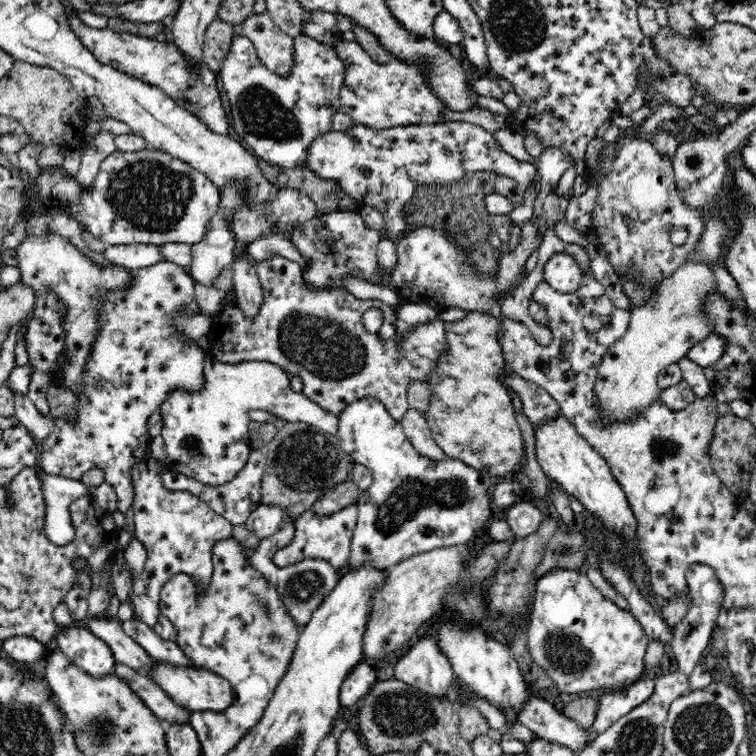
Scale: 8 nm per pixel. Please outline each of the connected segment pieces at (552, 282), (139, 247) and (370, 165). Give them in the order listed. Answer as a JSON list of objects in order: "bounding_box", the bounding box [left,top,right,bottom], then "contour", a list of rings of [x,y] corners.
[{"bounding_box":[544,252,583,294],"contour":[[[567,252],[555,253],[544,265],[544,281],[561,294],[574,294],[583,282],[578,262]]]},{"bounding_box":[103,244,164,270],"contour":[[[151,244],[107,245],[103,250],[103,255],[114,265],[134,270],[154,266],[164,261],[160,247]]]},{"bounding_box":[307,121,538,241],"contour":[[[446,121],[431,125],[408,125],[395,126],[390,129],[374,129],[362,124],[354,124],[348,130],[332,130],[326,134],[316,136],[308,146],[307,168],[316,173],[320,178],[334,181],[350,197],[368,198],[376,196],[376,207],[378,202],[384,206],[384,227],[392,241],[397,241],[398,236],[409,230],[408,223],[402,212],[408,213],[411,208],[405,206],[414,196],[414,190],[418,186],[428,184],[450,184],[464,178],[466,174],[479,171],[494,172],[512,178],[527,189],[538,180],[537,166],[529,162],[518,161],[506,153],[500,143],[494,139],[491,132],[484,130],[470,122]]]}]

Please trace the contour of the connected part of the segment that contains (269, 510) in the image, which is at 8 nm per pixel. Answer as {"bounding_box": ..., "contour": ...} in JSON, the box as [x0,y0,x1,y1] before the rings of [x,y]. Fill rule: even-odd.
{"bounding_box":[245,504,294,539],"contour":[[[261,504],[253,510],[246,519],[245,526],[255,536],[262,539],[272,536],[274,531],[280,530],[282,524],[294,525],[294,517],[288,515],[284,509],[274,505]]]}

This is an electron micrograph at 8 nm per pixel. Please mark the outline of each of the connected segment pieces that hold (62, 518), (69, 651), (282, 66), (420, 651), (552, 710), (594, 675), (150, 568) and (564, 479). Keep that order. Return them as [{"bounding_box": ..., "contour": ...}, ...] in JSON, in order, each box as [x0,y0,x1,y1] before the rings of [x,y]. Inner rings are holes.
[{"bounding_box":[37,471,91,545],"contour":[[[37,471],[42,481],[42,495],[46,503],[46,516],[44,518],[44,529],[46,536],[57,545],[65,545],[75,537],[74,525],[70,519],[69,504],[91,493],[80,480],[72,480],[63,476],[48,474]]]},{"bounding_box":[55,628,116,677],"contour":[[[60,628],[55,637],[57,650],[94,677],[110,674],[116,663],[111,648],[86,628]]]},{"bounding_box":[241,10,294,77],"contour":[[[267,10],[246,17],[241,34],[252,41],[257,55],[268,70],[284,77],[290,74],[294,54],[293,37],[272,20]]]},{"bounding_box":[393,631,455,697],"contour":[[[423,631],[410,647],[395,664],[393,678],[416,687],[424,694],[451,697],[450,686],[455,674],[446,655],[442,654],[437,638]]]},{"bounding_box":[517,695,589,751],"contour":[[[530,695],[523,704],[517,722],[527,726],[536,737],[557,742],[574,751],[583,749],[589,730],[564,716],[551,703],[537,695]]]},{"bounding_box":[526,567,650,696],"contour":[[[554,567],[544,573],[535,584],[535,594],[533,595],[533,602],[531,606],[532,612],[530,612],[530,620],[528,630],[526,630],[526,645],[528,645],[528,651],[534,659],[534,663],[542,667],[550,680],[554,681],[554,685],[559,692],[567,692],[568,694],[579,694],[581,696],[589,693],[602,693],[612,692],[614,690],[620,690],[624,687],[630,686],[635,682],[638,682],[642,678],[646,678],[649,675],[650,670],[644,665],[644,653],[646,647],[650,642],[650,638],[644,632],[643,626],[637,621],[637,618],[630,614],[629,610],[624,610],[619,607],[614,601],[606,598],[598,588],[596,588],[592,581],[587,577],[584,570],[568,569],[568,567]]]},{"bounding_box":[128,457,233,626],"contour":[[[154,457],[133,466],[131,479],[133,482],[134,498],[133,512],[135,522],[135,538],[140,540],[147,550],[147,560],[142,572],[133,580],[132,590],[129,592],[128,602],[133,606],[136,618],[154,626],[160,616],[160,590],[166,582],[175,579],[179,572],[188,574],[196,585],[196,596],[203,597],[210,585],[210,578],[213,574],[212,547],[222,539],[232,536],[233,524],[224,517],[216,514],[198,496],[188,491],[172,491],[162,485],[162,472],[158,467],[158,461]]]},{"bounding_box":[535,415,638,537],"contour":[[[563,415],[538,424],[535,429],[535,452],[540,468],[563,490],[579,500],[604,528],[619,536],[634,537],[638,521],[627,501],[625,492],[612,474],[606,459],[593,449]]]}]

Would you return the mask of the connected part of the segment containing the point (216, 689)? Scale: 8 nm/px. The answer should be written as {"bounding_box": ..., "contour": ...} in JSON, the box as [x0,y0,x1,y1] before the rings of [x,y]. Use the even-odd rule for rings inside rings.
{"bounding_box":[149,660,234,710],"contour":[[[154,660],[149,673],[150,677],[178,706],[197,710],[226,710],[234,702],[234,689],[229,680],[206,669],[195,667],[174,666]]]}

